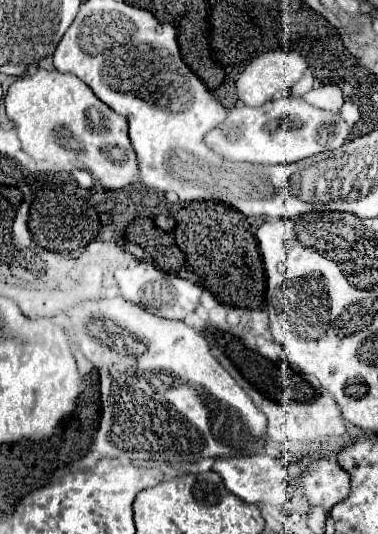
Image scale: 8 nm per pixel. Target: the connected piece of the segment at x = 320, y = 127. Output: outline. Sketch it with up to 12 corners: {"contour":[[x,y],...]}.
{"contour":[[303,97],[235,107],[207,135],[225,159],[295,163],[351,127]]}

